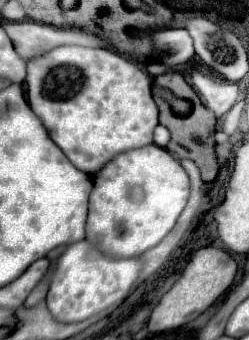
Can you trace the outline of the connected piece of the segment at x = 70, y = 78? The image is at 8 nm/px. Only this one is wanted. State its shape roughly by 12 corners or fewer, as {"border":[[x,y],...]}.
{"border":[[108,48],[28,62],[28,104],[82,172],[152,142],[152,78]]}

